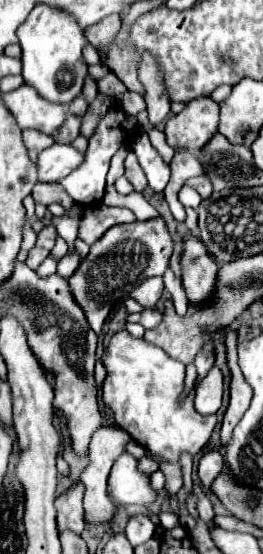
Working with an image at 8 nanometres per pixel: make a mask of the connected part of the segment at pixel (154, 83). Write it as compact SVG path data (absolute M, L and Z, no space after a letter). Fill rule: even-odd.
M142 58L140 78L142 78L142 84L146 86L144 98L146 98L148 120L152 126L158 126L170 114L170 100L162 90L162 80L158 78L158 70L154 70L154 62L150 62L150 58Z

